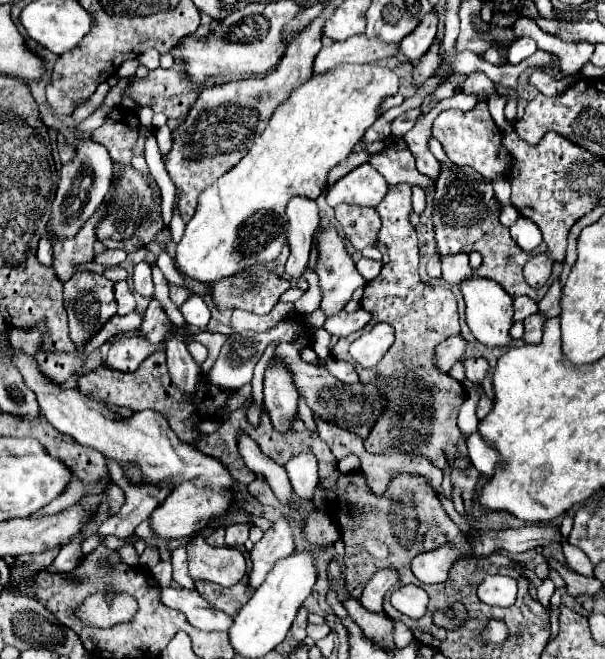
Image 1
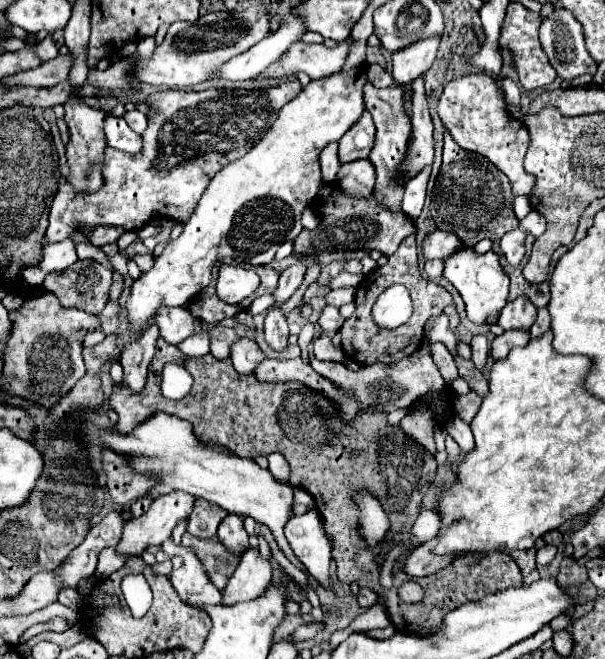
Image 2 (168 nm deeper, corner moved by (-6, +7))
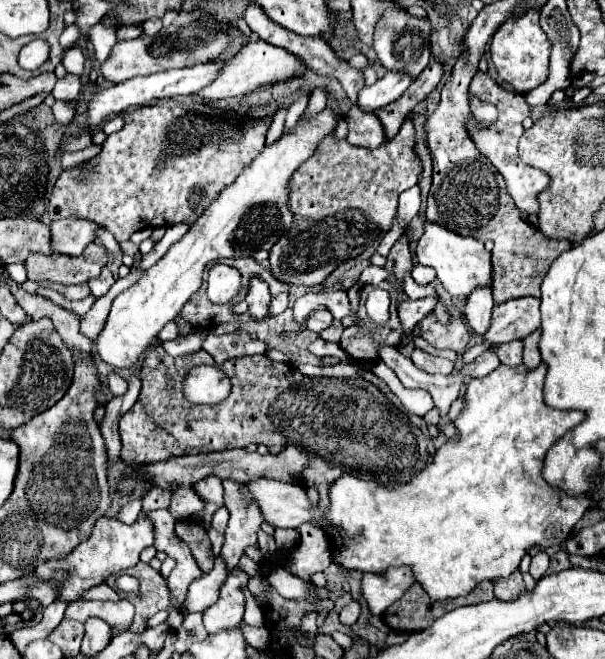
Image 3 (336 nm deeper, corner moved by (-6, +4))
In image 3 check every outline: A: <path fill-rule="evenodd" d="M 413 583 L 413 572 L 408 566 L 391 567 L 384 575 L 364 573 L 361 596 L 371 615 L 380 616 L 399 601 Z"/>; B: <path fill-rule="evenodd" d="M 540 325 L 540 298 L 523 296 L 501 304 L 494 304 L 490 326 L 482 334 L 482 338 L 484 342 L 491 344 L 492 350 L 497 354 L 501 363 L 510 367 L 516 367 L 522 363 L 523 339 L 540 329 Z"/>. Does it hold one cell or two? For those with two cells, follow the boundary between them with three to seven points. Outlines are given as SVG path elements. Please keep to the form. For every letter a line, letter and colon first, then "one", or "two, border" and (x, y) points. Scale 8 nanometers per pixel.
A: one
B: two, border (522, 340), (513, 339), (492, 347)

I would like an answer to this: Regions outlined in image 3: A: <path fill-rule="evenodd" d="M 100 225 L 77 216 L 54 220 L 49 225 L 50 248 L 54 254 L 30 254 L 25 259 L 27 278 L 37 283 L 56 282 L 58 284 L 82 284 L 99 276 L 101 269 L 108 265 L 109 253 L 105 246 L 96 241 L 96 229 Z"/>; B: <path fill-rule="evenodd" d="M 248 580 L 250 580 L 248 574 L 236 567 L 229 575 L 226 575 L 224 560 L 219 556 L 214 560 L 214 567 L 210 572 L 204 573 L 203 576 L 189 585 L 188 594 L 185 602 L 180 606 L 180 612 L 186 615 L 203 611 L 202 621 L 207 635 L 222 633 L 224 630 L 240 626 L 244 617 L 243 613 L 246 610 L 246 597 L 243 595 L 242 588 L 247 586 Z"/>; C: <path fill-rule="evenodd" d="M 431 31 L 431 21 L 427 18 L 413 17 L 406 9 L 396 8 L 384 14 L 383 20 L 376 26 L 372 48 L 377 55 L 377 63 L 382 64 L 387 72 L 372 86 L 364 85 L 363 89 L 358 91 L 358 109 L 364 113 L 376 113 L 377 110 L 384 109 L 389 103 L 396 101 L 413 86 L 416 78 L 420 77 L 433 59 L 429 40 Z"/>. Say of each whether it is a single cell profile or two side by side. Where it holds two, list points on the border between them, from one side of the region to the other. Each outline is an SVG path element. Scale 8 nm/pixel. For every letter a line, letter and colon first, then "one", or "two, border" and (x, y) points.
A: two, border (95, 241), (91, 241), (82, 252), (76, 255), (61, 252), (54, 253)
B: two, border (227, 575), (219, 589), (216, 600), (204, 611)
C: two, border (387, 71), (401, 72), (414, 80)

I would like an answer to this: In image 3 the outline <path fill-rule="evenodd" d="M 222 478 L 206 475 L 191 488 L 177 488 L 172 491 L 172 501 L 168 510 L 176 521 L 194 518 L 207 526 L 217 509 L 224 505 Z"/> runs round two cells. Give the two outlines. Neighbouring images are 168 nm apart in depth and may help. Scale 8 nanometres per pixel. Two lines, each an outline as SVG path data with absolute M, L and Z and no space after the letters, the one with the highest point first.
M206 475L206 478L199 480L192 488L202 496L205 504L203 511L195 513L193 518L201 525L207 526L211 523L211 518L215 511L224 505L222 478L216 475Z
M177 488L172 491L172 501L168 510L176 521L180 519L193 518L195 513L200 513L204 509L204 499L197 494L194 488Z

